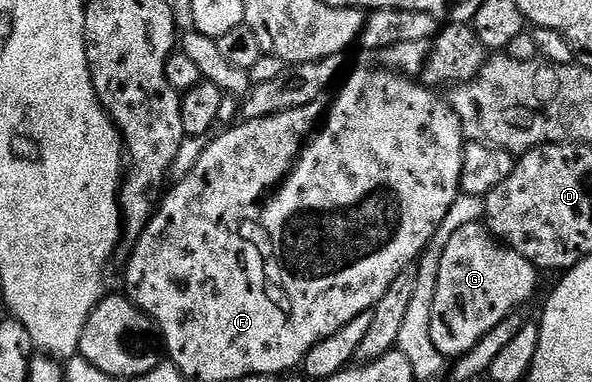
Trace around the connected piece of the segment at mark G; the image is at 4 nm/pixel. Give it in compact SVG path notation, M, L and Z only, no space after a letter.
M484 224L459 227L459 231L451 235L451 243L447 243L439 263L439 283L435 287L435 303L431 307L431 343L435 343L435 347L447 359L462 357L536 291L537 276L537 266L509 246L501 244Z

